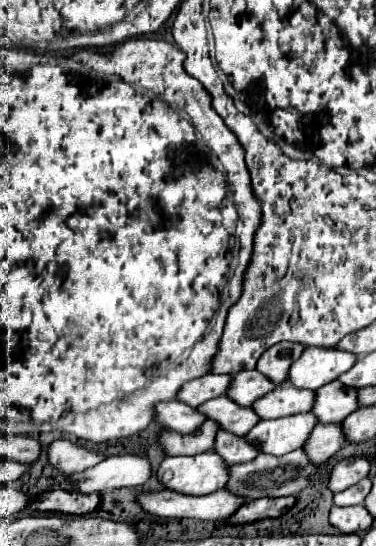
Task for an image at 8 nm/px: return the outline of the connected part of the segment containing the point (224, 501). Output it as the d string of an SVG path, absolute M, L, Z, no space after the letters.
M164 489L158 493L142 493L138 495L138 501L146 511L158 517L192 517L204 521L230 519L246 503L244 497L230 493L228 489L220 489L202 497Z

